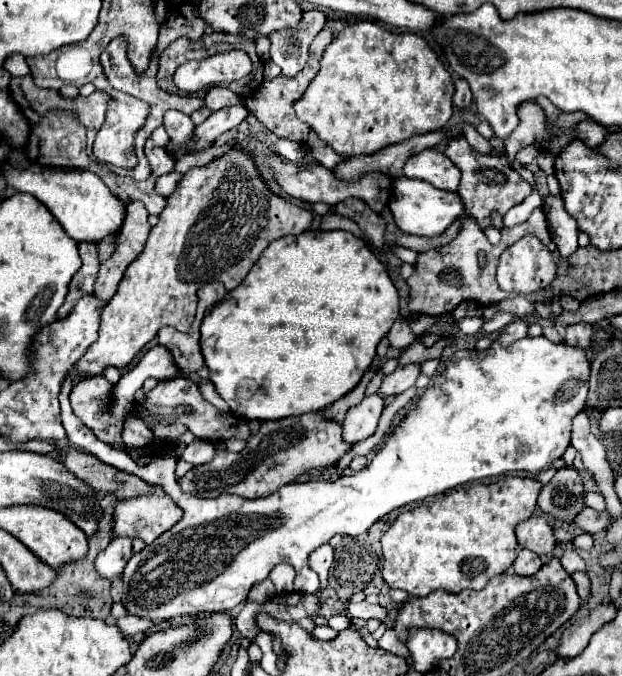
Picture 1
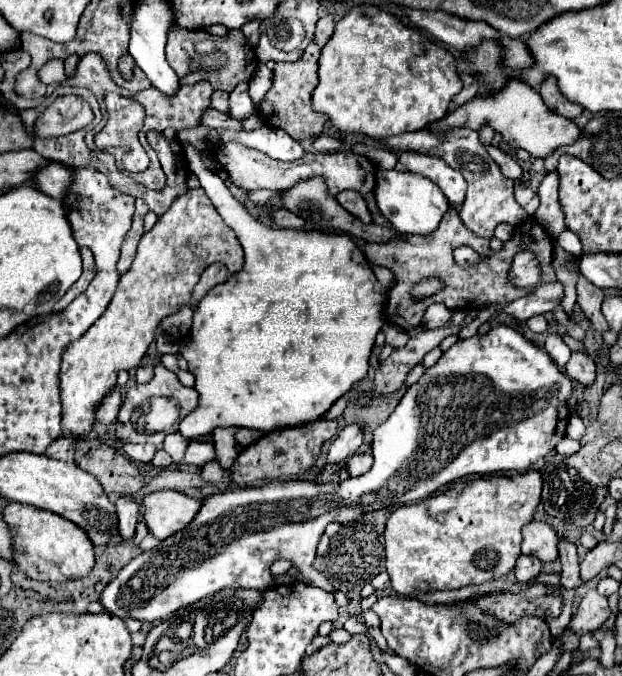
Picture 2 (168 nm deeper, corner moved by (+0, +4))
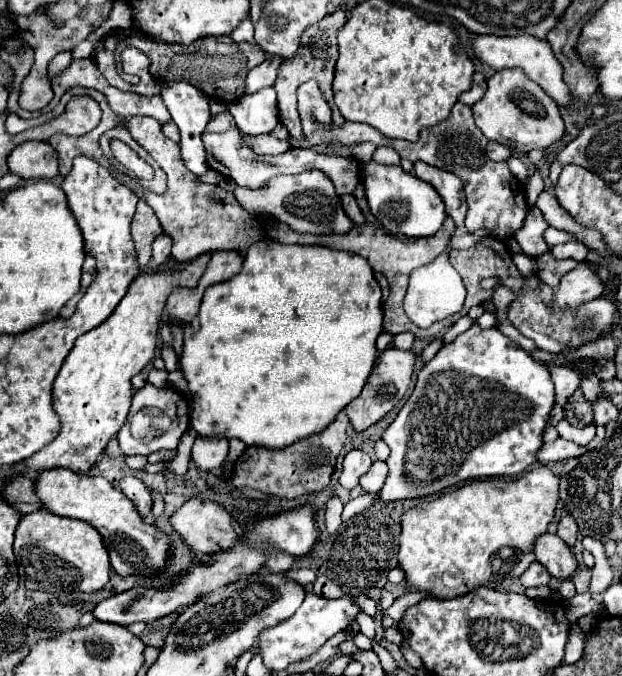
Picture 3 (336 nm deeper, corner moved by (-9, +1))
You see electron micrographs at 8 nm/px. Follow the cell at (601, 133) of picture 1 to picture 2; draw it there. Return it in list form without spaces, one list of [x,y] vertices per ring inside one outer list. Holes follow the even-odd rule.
[[[510,82],[510,86],[506,86],[506,90],[502,90],[502,94],[494,94],[494,98],[488,98],[488,96],[474,98],[474,100],[470,100],[470,104],[466,102],[464,106],[458,106],[454,112],[446,114],[442,120],[438,120],[434,124],[428,124],[426,128],[434,130],[438,134],[444,134],[444,132],[450,132],[450,128],[460,128],[460,126],[480,130],[482,124],[492,126],[496,132],[502,134],[502,138],[512,148],[524,148],[534,158],[544,158],[544,156],[552,154],[554,150],[558,150],[560,146],[574,144],[578,140],[578,136],[582,136],[582,130],[578,128],[576,122],[548,110],[548,106],[542,102],[540,94],[522,82]]]

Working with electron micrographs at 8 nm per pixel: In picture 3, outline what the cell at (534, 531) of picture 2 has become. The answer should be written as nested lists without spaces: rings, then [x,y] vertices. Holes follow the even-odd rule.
[[[545,533],[535,541],[535,557],[555,579],[571,579],[579,567],[573,549],[559,537]]]

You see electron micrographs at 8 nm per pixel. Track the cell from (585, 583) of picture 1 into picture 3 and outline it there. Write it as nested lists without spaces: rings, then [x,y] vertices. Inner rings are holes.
[[[567,513],[567,515],[559,521],[557,535],[559,535],[563,541],[567,541],[571,547],[575,545],[575,541],[577,541],[577,523],[575,523],[575,519],[573,519],[571,513]]]

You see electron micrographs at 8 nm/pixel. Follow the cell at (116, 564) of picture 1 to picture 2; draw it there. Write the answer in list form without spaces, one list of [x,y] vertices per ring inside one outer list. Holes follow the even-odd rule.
[[[122,496],[116,500],[116,514],[118,514],[118,532],[122,540],[130,540],[134,536],[138,516],[140,516],[138,504],[132,498]]]

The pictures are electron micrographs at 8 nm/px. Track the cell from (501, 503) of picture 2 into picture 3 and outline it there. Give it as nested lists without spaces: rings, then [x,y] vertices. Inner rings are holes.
[[[547,465],[533,467],[517,479],[495,477],[475,479],[455,491],[407,509],[401,517],[403,531],[400,534],[398,562],[407,573],[407,585],[417,591],[427,591],[439,599],[451,599],[479,589],[483,581],[499,581],[507,577],[519,577],[533,561],[535,539],[543,535],[553,519],[555,505],[559,501],[559,479]]]

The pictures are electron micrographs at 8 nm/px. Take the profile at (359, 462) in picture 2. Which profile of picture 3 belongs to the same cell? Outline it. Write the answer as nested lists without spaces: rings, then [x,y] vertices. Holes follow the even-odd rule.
[[[375,461],[375,463],[371,465],[371,469],[361,477],[359,485],[361,485],[363,491],[367,491],[367,493],[375,493],[375,491],[379,491],[379,489],[383,487],[385,477],[387,477],[387,465],[385,465],[383,461]]]

